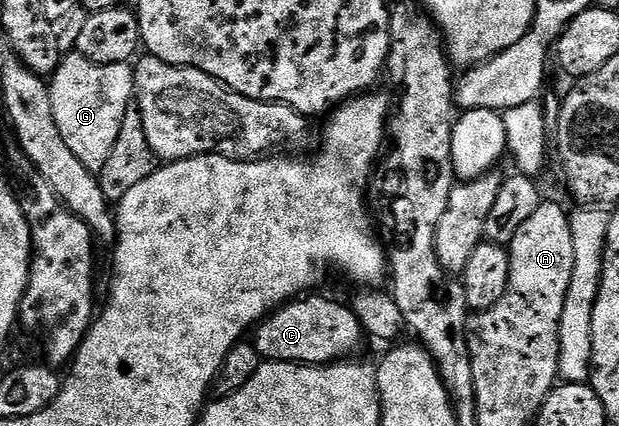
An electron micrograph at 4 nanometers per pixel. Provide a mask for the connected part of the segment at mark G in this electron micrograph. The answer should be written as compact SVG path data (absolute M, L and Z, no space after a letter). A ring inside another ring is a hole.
M78 53L71 54L61 58L58 69L50 76L50 105L54 105L54 122L70 153L86 169L99 173L114 149L114 141L118 141L126 109L133 106L136 73L131 62L102 65Z

